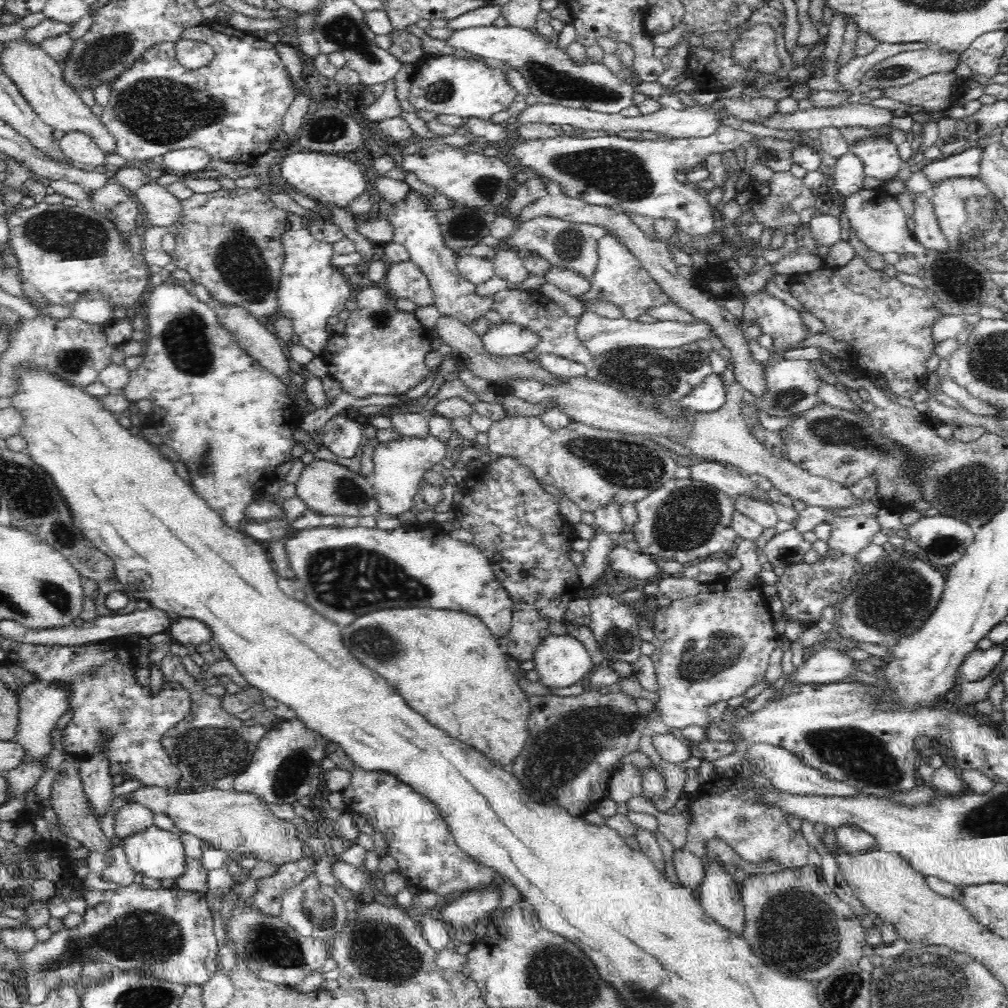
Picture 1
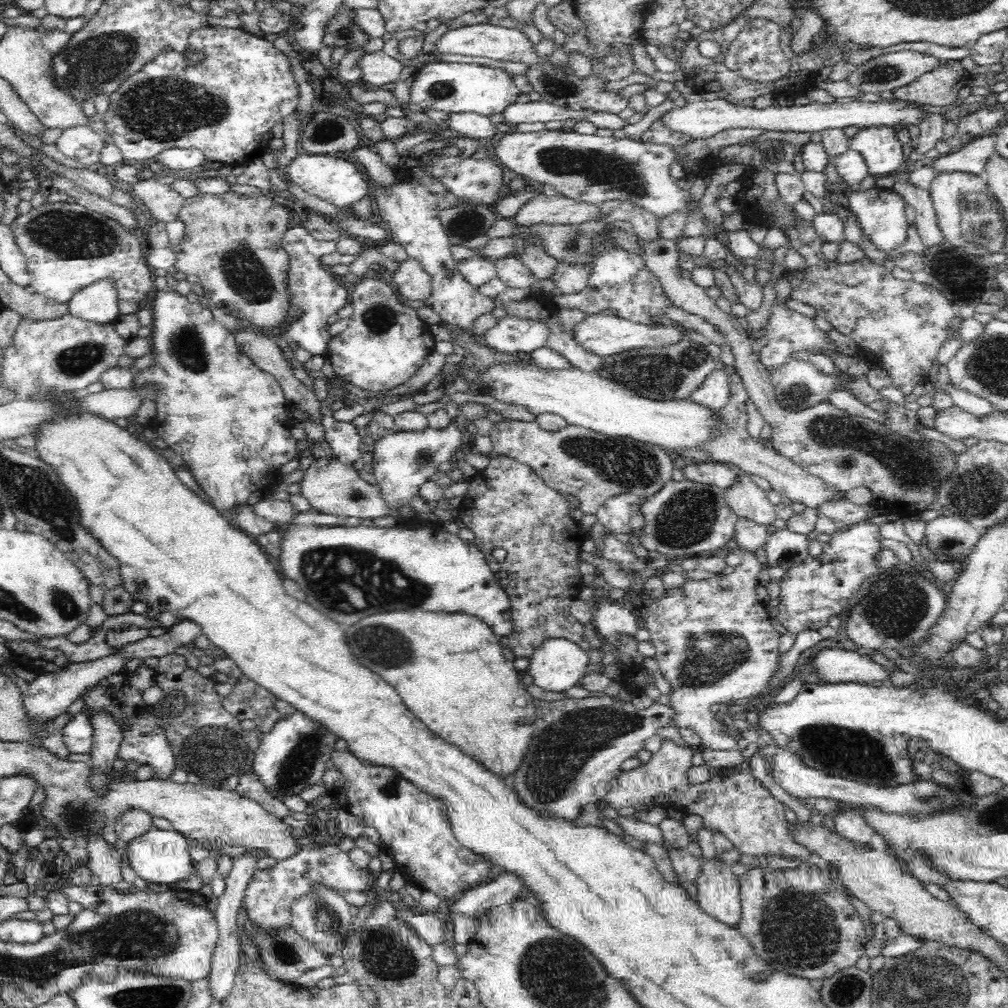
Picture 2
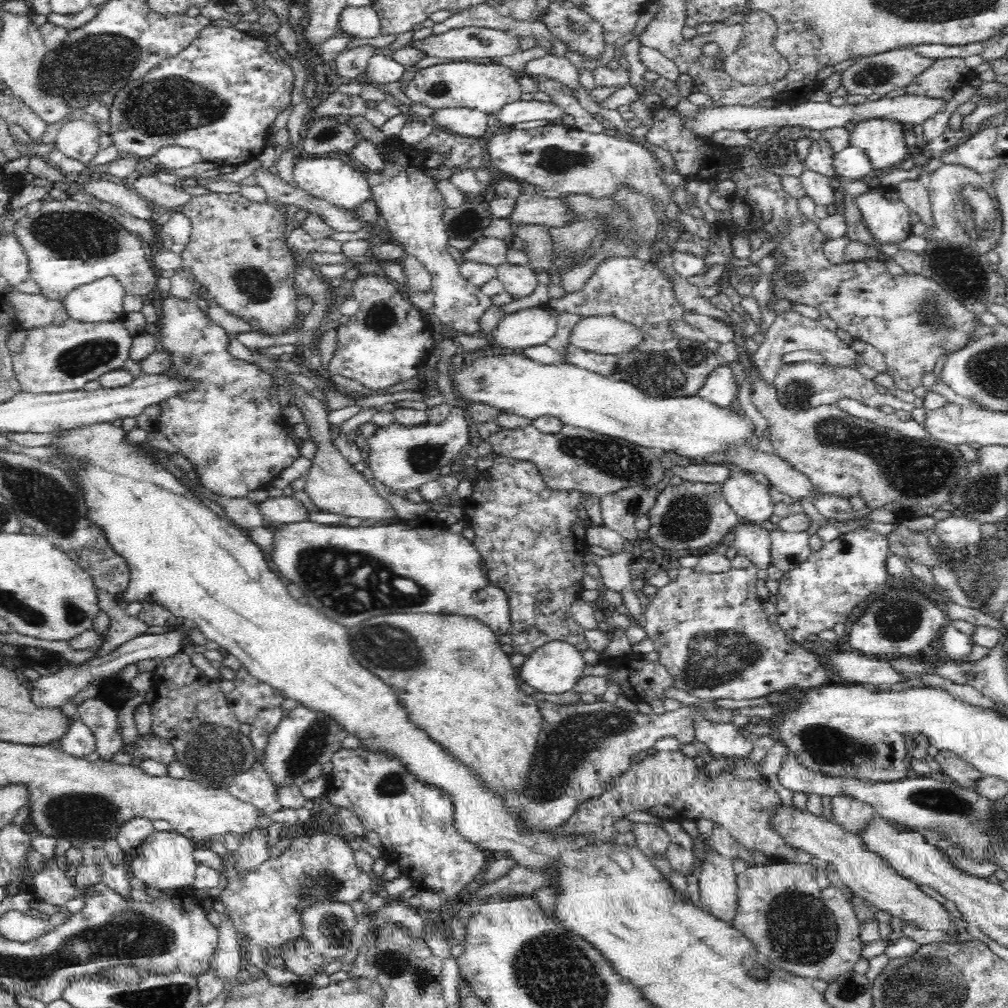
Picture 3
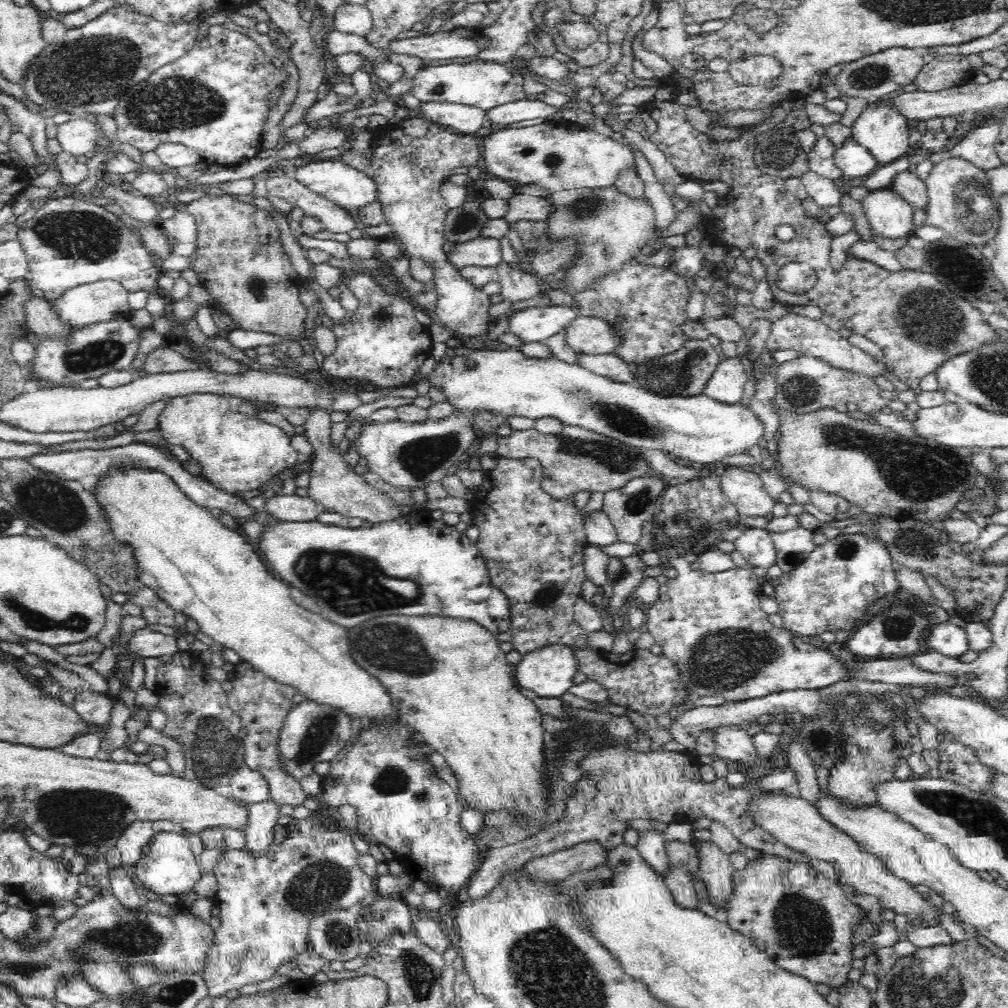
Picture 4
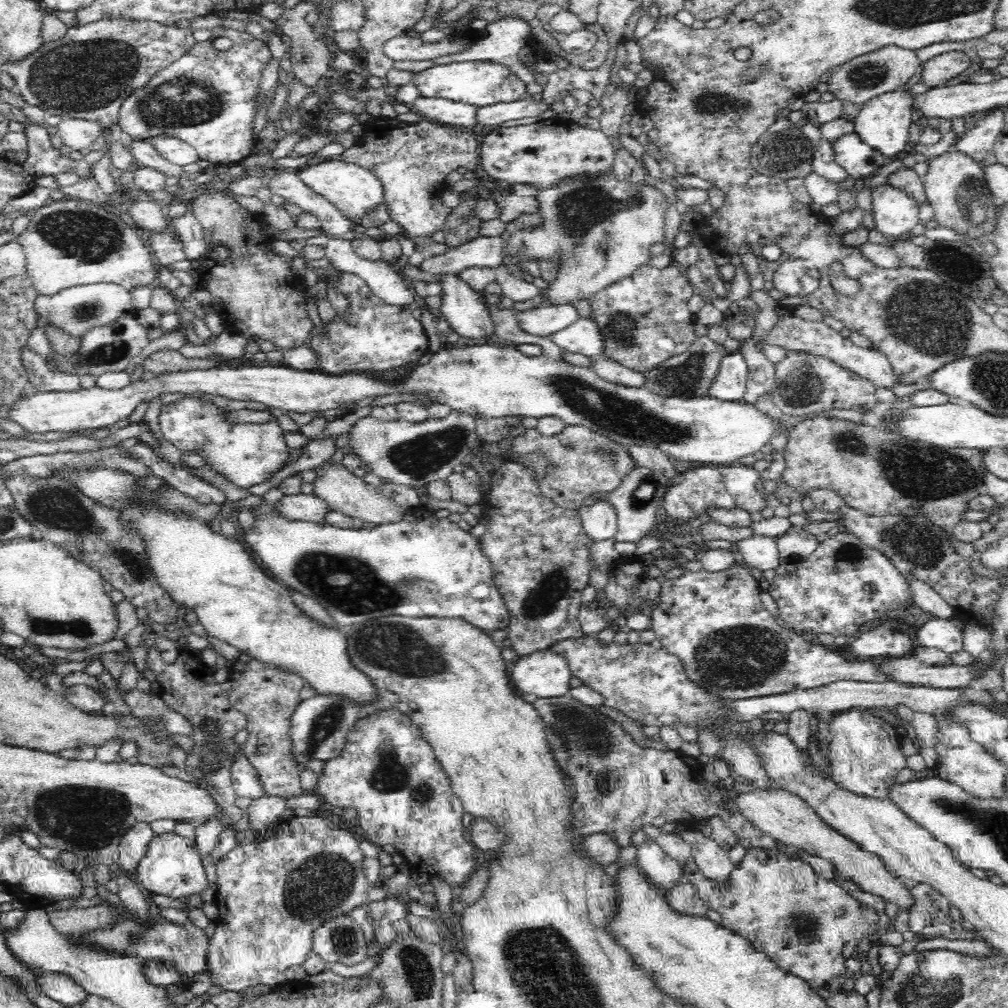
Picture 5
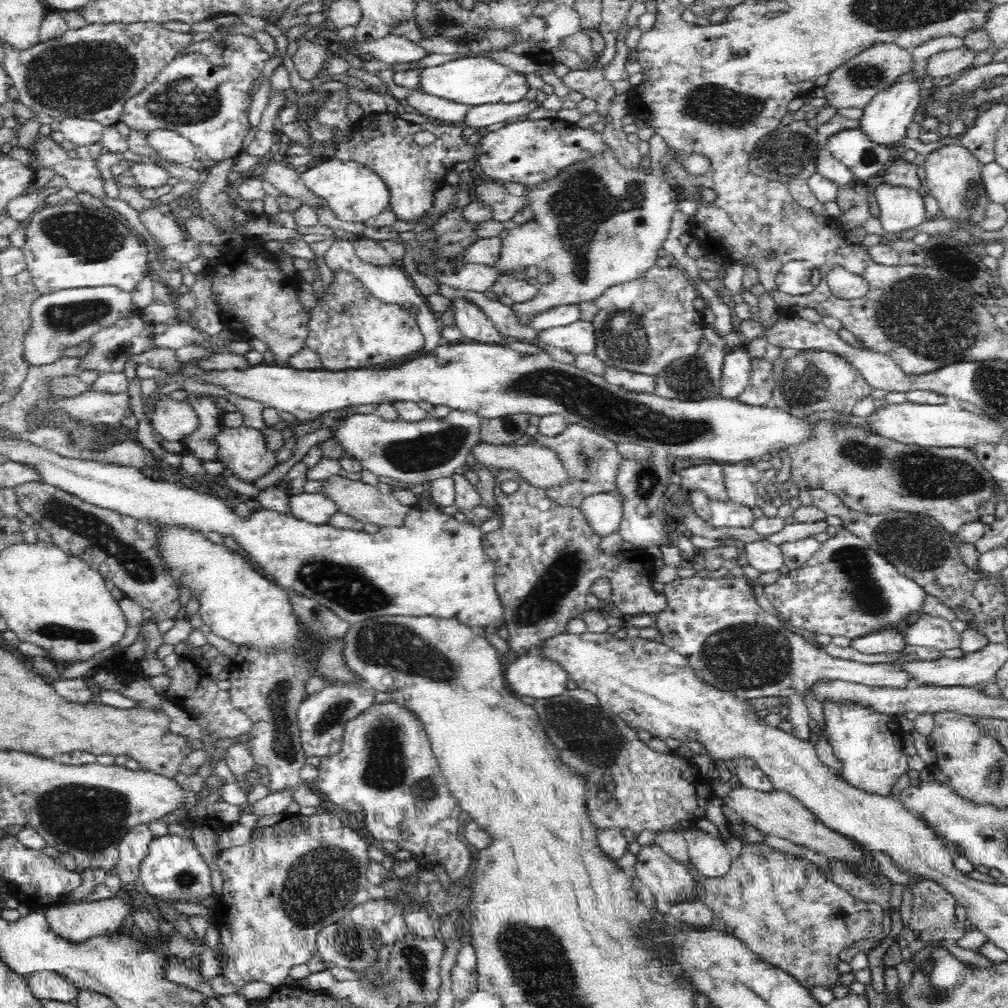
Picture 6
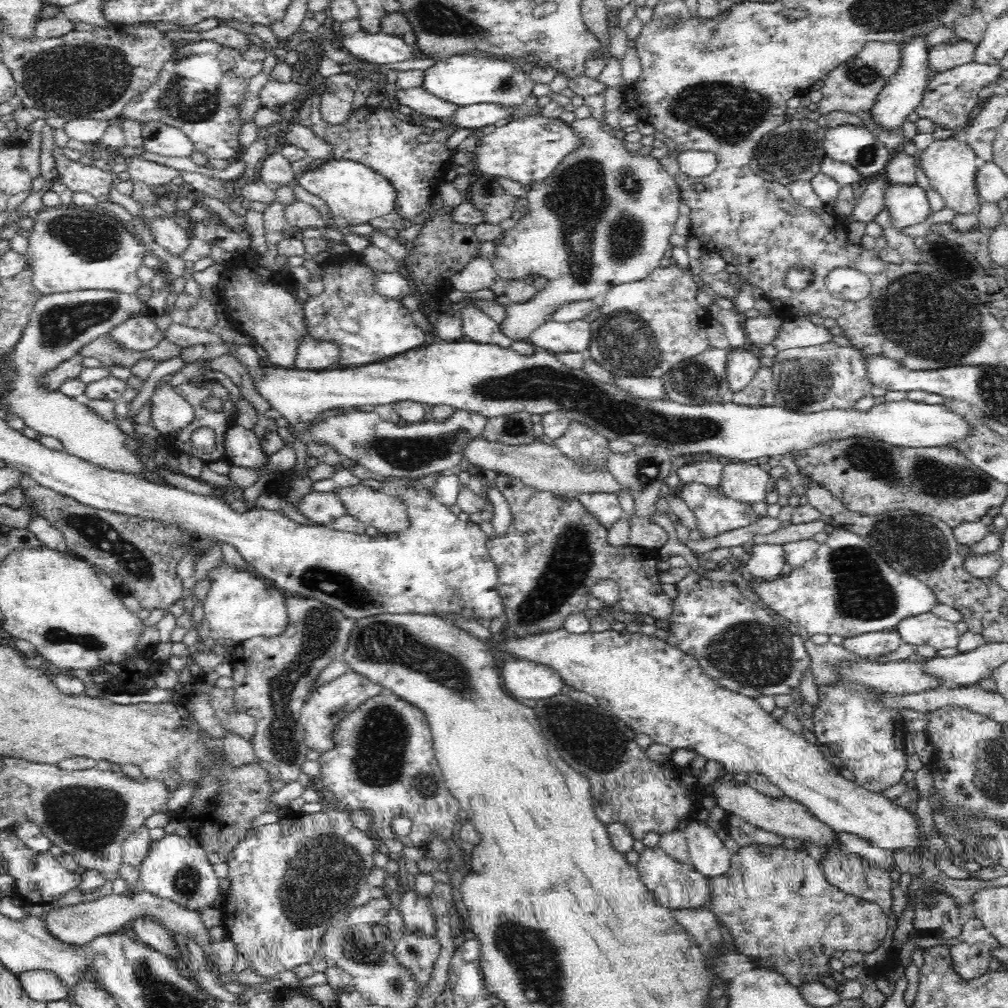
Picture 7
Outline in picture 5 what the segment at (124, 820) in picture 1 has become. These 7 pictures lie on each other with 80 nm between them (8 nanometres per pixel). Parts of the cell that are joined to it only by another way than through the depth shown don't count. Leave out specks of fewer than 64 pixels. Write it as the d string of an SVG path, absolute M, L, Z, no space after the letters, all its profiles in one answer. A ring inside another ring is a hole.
M137 822L133 824L119 840L117 865L122 873L133 877L139 860L146 854L150 841L154 838L155 832L150 823Z

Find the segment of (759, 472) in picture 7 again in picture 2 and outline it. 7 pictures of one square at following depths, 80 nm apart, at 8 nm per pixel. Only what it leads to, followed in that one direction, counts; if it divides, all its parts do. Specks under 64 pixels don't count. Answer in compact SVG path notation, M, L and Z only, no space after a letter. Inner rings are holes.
M740 474L740 482L726 490L726 501L732 510L742 518L747 518L770 526L776 517L774 505L766 498L766 492L758 487L748 474Z

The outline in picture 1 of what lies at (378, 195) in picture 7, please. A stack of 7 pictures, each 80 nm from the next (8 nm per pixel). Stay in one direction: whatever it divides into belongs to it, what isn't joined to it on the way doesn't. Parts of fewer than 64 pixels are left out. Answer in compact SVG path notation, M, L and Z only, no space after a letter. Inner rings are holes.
M285 149L275 166L278 176L291 188L304 192L316 202L336 204L345 208L350 201L366 192L366 178L358 164L342 156L314 151L291 152Z

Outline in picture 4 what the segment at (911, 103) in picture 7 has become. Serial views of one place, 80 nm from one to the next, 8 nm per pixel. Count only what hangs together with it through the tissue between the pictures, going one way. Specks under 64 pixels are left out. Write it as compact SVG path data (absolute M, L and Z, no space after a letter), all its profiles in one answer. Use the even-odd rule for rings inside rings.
M878 101L878 104L868 104L862 114L857 117L852 126L851 138L858 146L870 153L878 167L893 164L896 160L907 157L912 153L908 143L908 121L902 115L896 113L896 110L886 107L886 105L880 105Z

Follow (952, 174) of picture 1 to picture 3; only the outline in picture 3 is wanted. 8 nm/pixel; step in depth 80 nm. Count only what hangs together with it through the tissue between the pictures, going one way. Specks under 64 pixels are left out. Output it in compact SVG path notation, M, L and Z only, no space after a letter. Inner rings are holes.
M997 124L988 126L957 150L942 156L940 162L944 166L962 166L978 174L990 175L1001 161L995 154L997 134Z

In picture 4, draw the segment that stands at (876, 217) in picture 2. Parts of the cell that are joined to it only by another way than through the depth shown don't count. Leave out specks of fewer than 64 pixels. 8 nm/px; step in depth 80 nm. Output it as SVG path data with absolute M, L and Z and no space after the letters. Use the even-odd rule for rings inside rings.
M891 188L870 191L861 207L871 230L884 238L896 241L896 238L909 236L914 228L914 208Z

